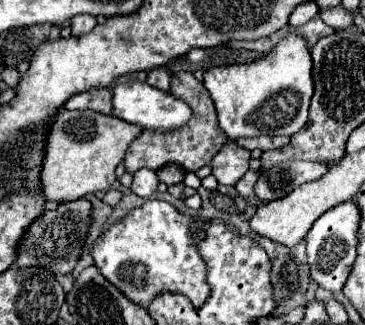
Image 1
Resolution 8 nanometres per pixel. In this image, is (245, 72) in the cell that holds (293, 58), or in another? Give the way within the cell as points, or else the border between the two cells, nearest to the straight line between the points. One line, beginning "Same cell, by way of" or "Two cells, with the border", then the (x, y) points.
Same cell, by way of (271, 72)

